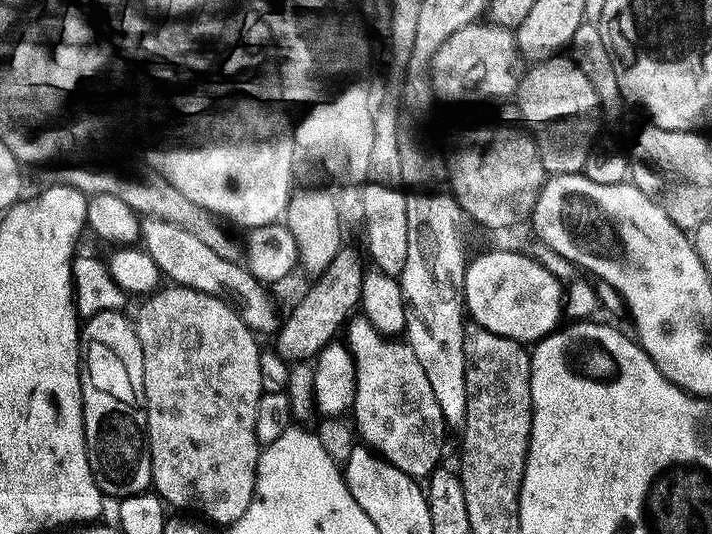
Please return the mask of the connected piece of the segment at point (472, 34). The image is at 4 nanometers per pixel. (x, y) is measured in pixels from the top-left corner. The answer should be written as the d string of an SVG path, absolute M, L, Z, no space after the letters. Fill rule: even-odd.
M477 22L466 26L466 30L458 30L458 34L454 34L430 61L435 95L448 104L468 104L466 106L504 102L515 97L526 71L515 31L491 22Z

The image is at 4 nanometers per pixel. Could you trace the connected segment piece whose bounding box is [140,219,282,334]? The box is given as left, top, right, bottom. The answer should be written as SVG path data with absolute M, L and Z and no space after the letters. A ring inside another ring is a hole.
M145 219L140 226L140 238L143 250L157 264L161 275L172 279L170 281L173 285L216 296L219 300L235 302L244 320L257 334L263 334L264 331L276 334L280 331L282 315L268 293L271 291L254 274L248 272L243 263L226 262L226 258L208 249L199 238L191 236L179 226L170 226L170 222Z

